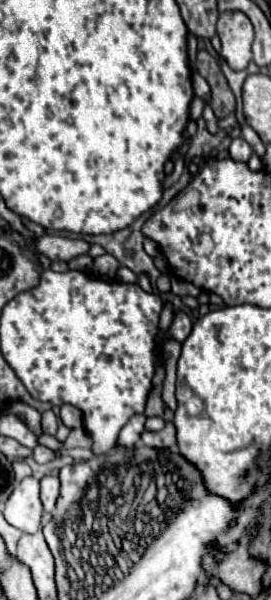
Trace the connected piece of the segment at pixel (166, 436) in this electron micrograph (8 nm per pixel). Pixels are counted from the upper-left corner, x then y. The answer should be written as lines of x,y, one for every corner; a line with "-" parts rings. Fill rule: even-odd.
167,422
165,428
159,430
159,432
143,430
141,432
141,440
143,440
143,444
151,444
153,448
169,448
169,446
175,446
177,444
175,426
173,426
173,422

